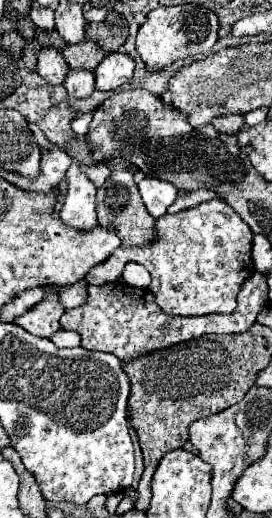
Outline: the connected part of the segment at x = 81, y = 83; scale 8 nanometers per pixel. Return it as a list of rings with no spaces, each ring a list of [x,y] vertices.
[[[70,69],[64,87],[68,89],[70,97],[88,97],[94,91],[94,73],[84,69]]]

